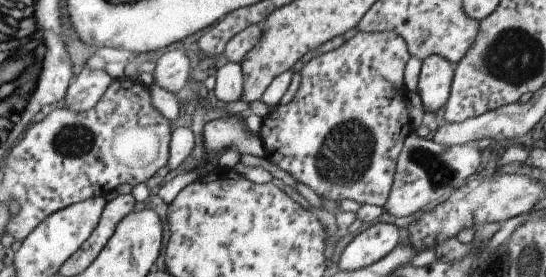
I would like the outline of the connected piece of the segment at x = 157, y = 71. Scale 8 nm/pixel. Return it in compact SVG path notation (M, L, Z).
M183 50L168 51L162 54L156 60L151 72L152 84L166 92L178 92L180 85L185 83L184 79L193 62L193 55Z

